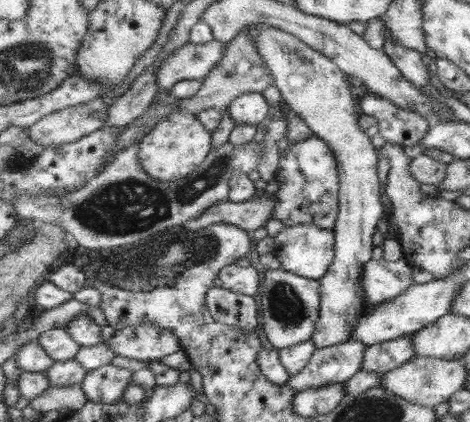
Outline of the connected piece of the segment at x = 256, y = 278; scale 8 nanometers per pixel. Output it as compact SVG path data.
M234 263L221 270L218 283L236 292L254 296L261 290L262 278L256 267L242 267Z

